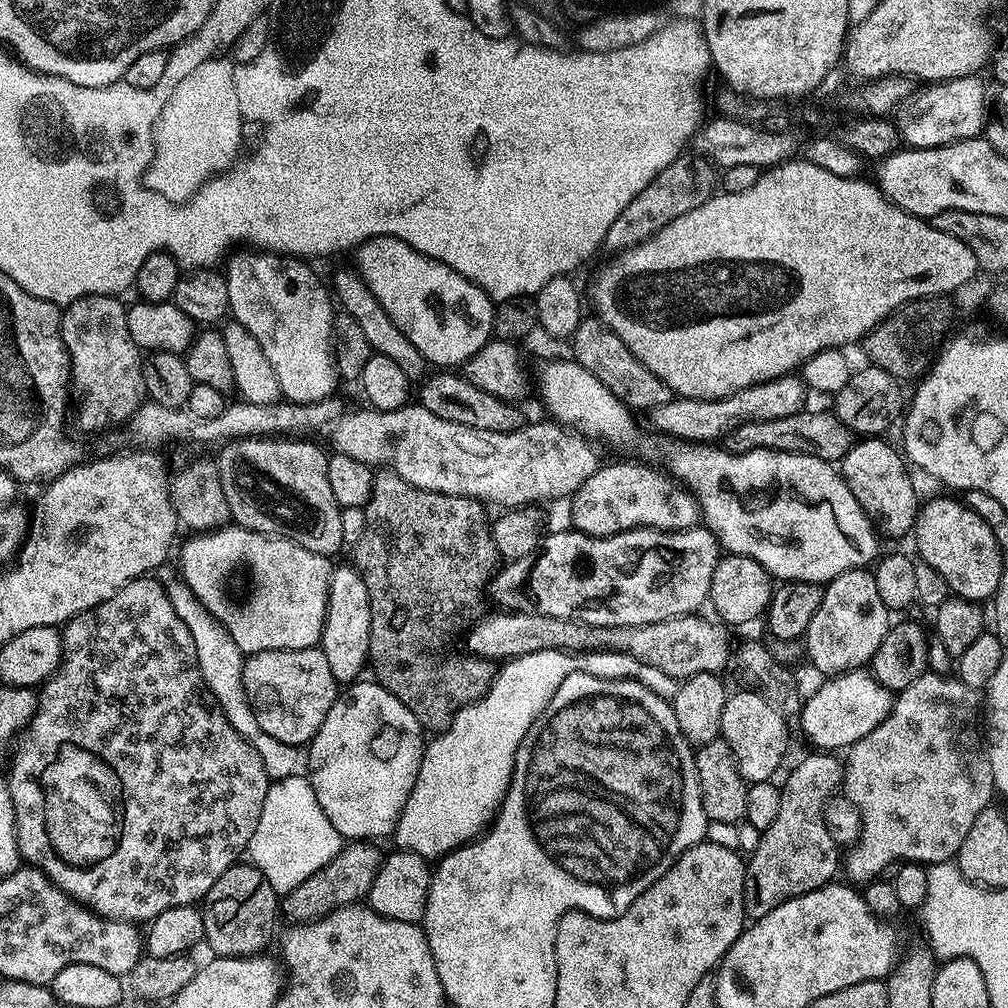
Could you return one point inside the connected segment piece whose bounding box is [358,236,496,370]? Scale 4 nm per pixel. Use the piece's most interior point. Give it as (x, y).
(449, 318)

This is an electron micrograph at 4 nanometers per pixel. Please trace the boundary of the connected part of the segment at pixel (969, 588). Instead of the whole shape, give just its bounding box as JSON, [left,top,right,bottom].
[914,498,1002,602]

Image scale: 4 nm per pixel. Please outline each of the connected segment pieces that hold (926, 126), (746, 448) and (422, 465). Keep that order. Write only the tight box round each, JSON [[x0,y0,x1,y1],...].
[[894,75,986,148],[722,410,854,462],[335,402,602,510]]

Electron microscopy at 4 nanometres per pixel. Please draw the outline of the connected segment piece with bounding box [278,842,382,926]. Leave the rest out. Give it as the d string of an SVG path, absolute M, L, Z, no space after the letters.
M348 842L340 849L340 853L325 868L318 870L302 886L293 892L283 893L278 908L289 920L289 925L301 926L321 920L336 912L339 908L347 908L350 904L359 904L365 899L374 882L376 872L380 869L382 852L368 842Z

